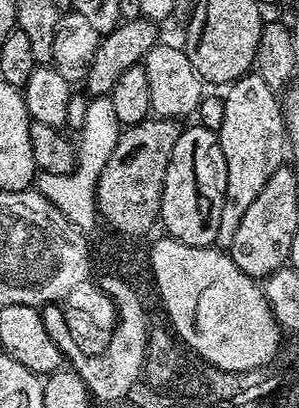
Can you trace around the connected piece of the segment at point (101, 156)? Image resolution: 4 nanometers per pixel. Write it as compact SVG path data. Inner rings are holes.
M94 96L88 101L88 120L80 131L80 153L76 158L73 174L69 176L42 176L37 179L37 189L53 206L60 208L70 223L83 232L93 231L94 221L100 215L96 209L98 204L98 177L104 172L104 164L108 164L108 156L116 152L118 137L124 127L116 122L116 112L112 109L112 100L108 96Z

